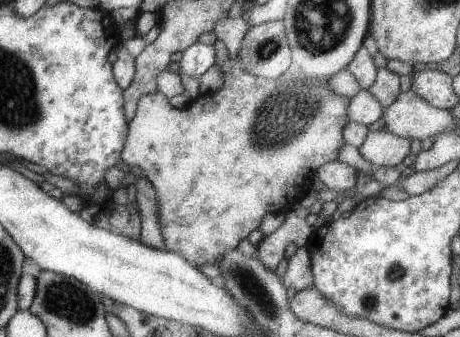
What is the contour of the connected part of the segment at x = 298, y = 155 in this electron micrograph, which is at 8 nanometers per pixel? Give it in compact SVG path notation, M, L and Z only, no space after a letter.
M216 40L216 63L221 66L223 71L224 83L217 92L205 95L199 94L184 109L178 109L169 104L169 97L161 92L151 92L141 96L136 107L135 115L129 122L127 142L125 142L122 159L129 166L138 165L144 169L148 175L149 181L155 188L158 199L158 214L164 237L165 250L175 252L184 256L197 267L205 264L217 264L220 257L226 254L227 250L232 250L235 246L243 241L251 231L258 229L261 221L269 214L283 212L293 209L304 195L313 189L313 178L316 171L324 163L337 160L338 149L346 143L342 129L349 122L348 106L351 99L345 96L335 95L327 86L326 81L318 79L309 79L309 77L285 77L280 75L277 79L260 78L251 75L245 71L243 63L238 57L231 57L228 53L228 47L223 41Z

